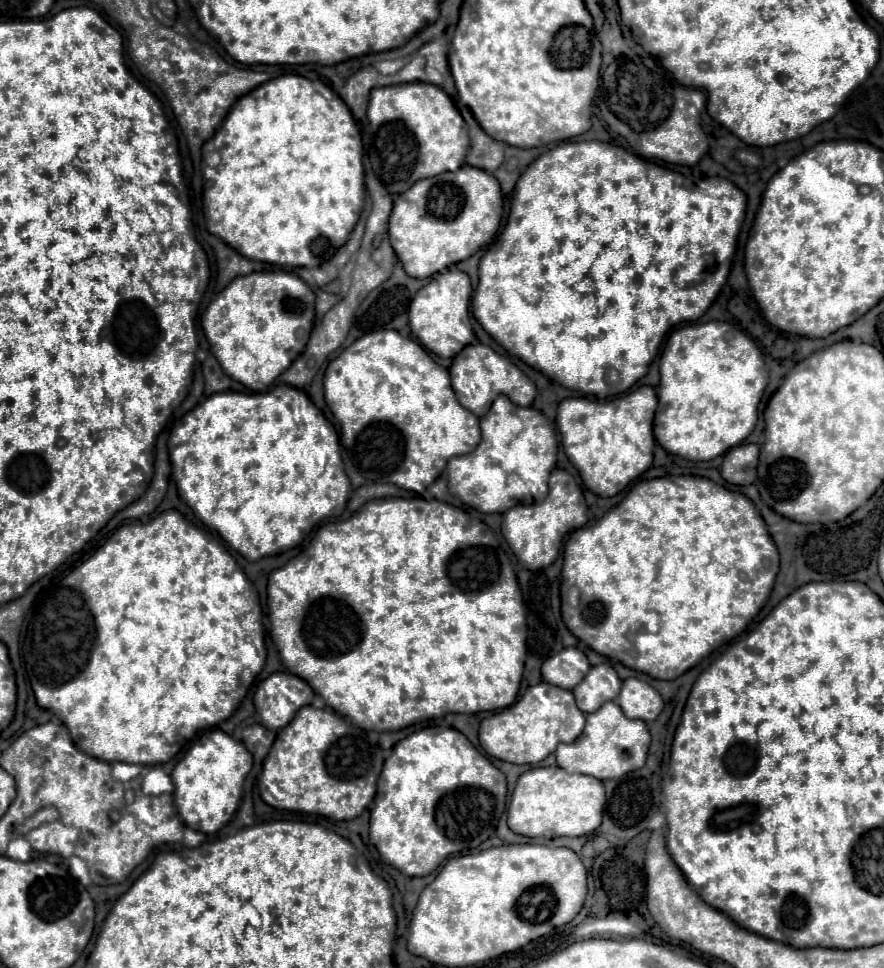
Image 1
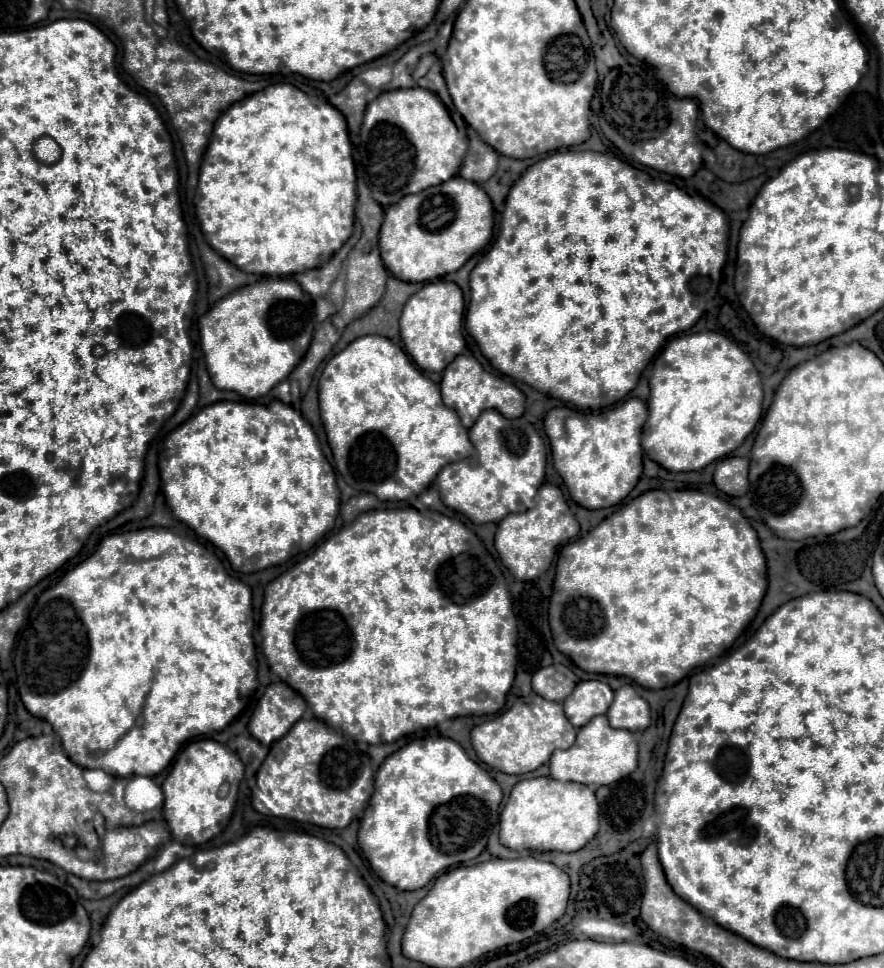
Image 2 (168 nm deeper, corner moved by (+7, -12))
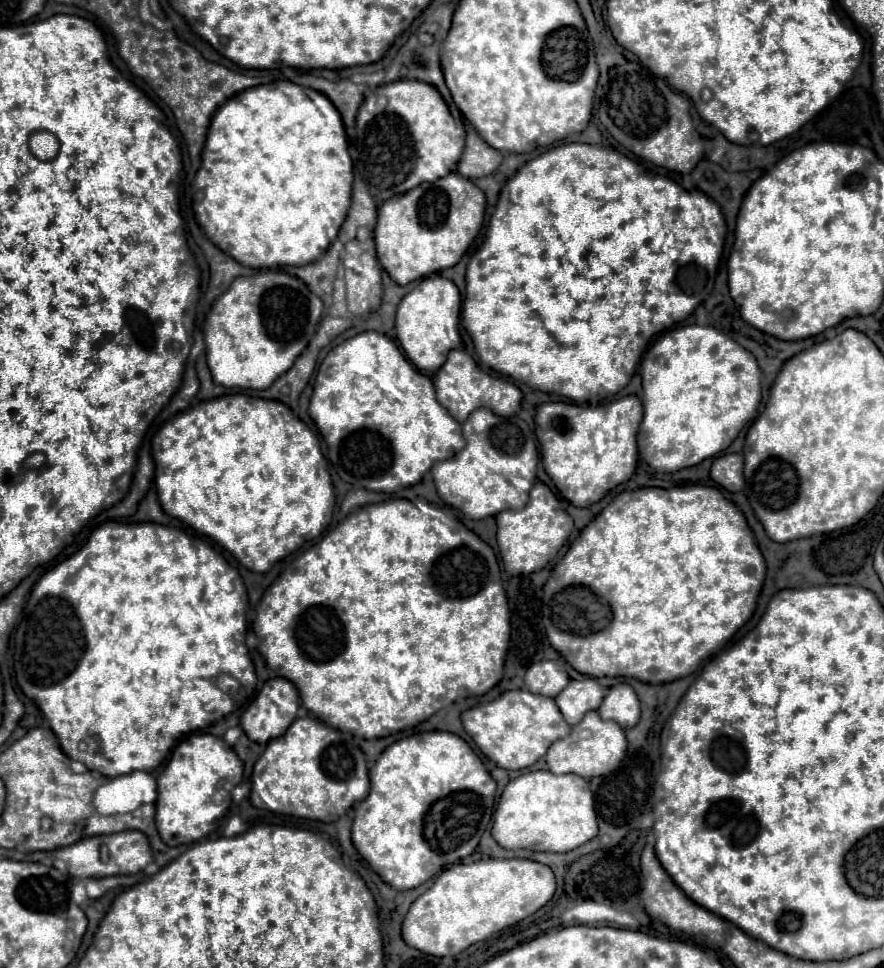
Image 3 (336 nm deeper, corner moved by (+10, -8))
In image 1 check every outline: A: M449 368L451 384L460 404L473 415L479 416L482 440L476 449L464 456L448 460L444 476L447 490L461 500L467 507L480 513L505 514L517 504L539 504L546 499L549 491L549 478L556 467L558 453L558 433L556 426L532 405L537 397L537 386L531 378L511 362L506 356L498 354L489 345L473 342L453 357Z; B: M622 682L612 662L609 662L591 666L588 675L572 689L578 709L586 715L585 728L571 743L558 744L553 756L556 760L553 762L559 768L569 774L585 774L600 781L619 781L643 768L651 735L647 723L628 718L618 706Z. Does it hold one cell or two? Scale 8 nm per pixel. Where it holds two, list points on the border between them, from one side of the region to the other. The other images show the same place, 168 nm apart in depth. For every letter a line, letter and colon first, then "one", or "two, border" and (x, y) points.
A: two, border (531, 406), (513, 403), (504, 394), (501, 394), (488, 410), (479, 417)
B: two, border (616, 701), (606, 701), (586, 715)

